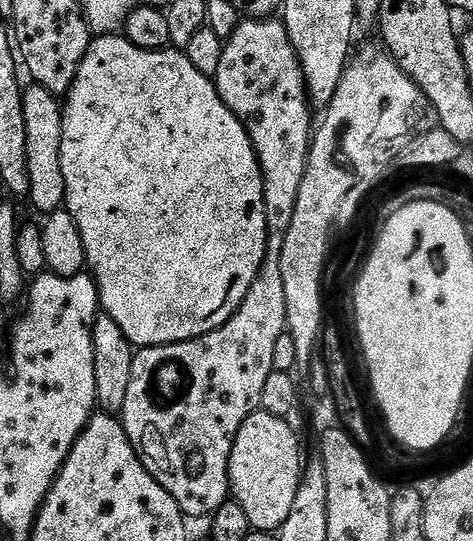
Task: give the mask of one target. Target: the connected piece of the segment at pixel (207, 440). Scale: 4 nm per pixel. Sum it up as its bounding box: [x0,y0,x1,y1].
[121,18,313,518]

